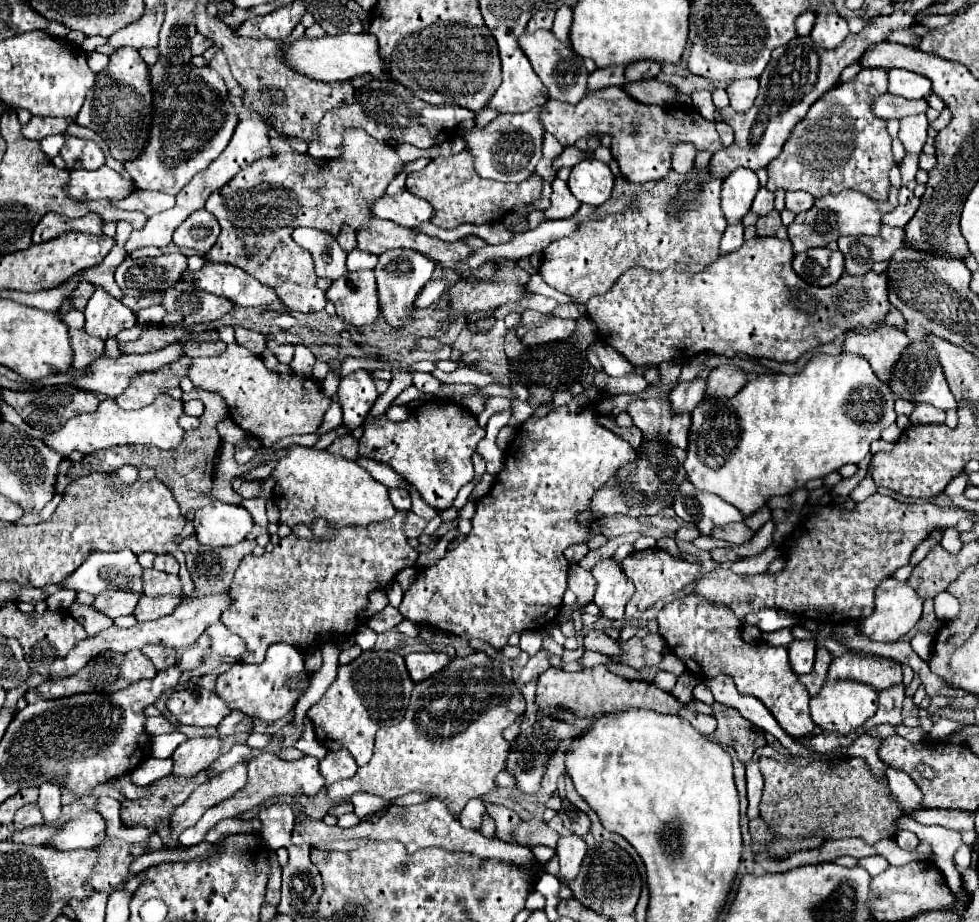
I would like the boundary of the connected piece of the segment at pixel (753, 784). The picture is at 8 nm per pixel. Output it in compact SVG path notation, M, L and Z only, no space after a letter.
M756 751L754 759L752 759L750 763L746 763L746 783L748 783L748 819L758 817L758 805L760 805L760 797L762 797L762 789L764 789L764 777L762 777L762 773L760 773L758 759L760 759L760 753Z

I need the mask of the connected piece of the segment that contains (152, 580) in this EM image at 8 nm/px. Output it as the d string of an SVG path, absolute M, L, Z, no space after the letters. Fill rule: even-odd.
M154 567L142 569L142 585L144 585L144 595L150 595L150 597L164 595L164 593L182 595L178 575L170 575L170 573L158 571Z

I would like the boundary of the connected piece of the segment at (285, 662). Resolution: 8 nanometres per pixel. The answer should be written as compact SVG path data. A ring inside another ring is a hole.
M274 643L266 651L266 659L260 665L246 665L234 663L230 671L218 677L216 689L222 699L230 705L230 709L238 709L250 717L260 717L262 721L276 721L282 719L298 701L300 693L288 689L286 679L304 671L304 655L288 645L288 643Z

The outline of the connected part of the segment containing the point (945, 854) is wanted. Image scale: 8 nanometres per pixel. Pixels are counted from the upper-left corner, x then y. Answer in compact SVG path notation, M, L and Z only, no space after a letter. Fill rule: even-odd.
M902 815L896 819L896 827L898 829L908 829L912 831L922 843L932 845L932 853L936 855L936 865L940 867L948 887L952 889L952 893L962 893L962 881L960 881L960 873L954 865L954 853L960 845L960 833L958 831L950 831L946 827L940 825L922 825L918 821L914 821L908 815Z

